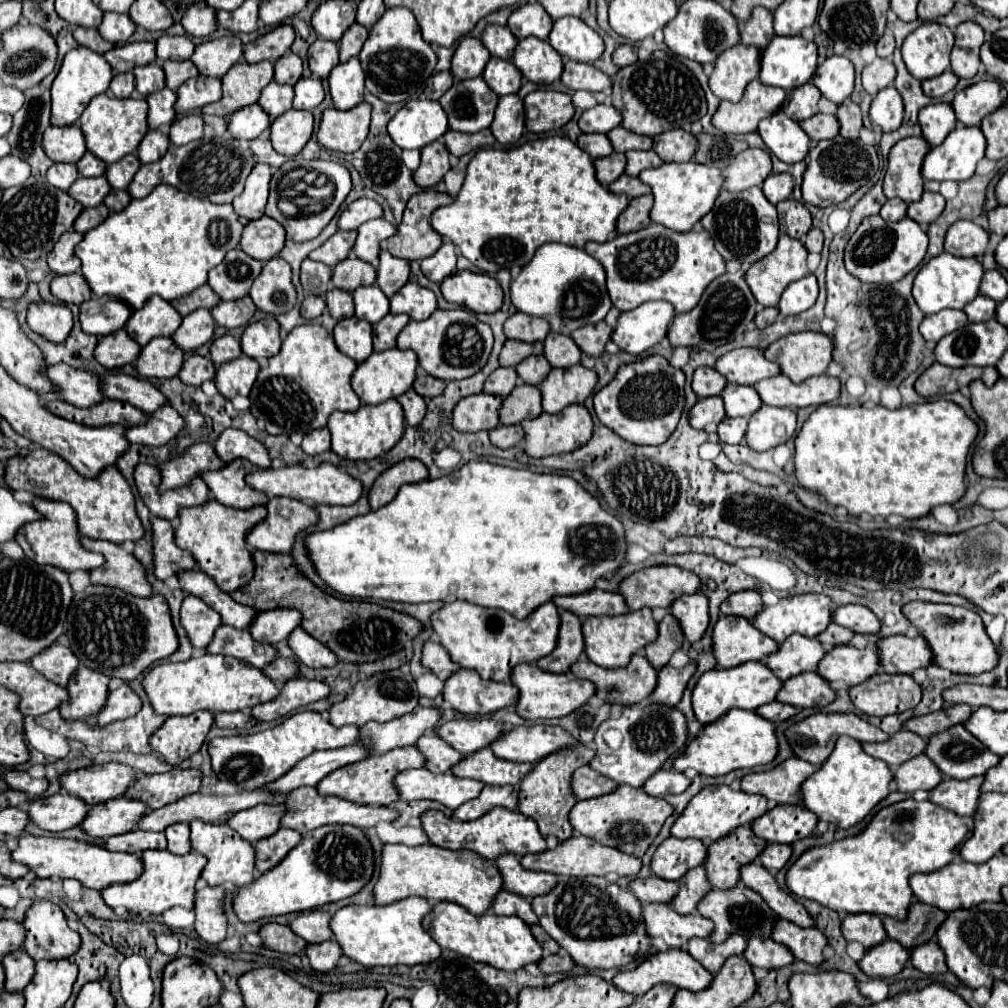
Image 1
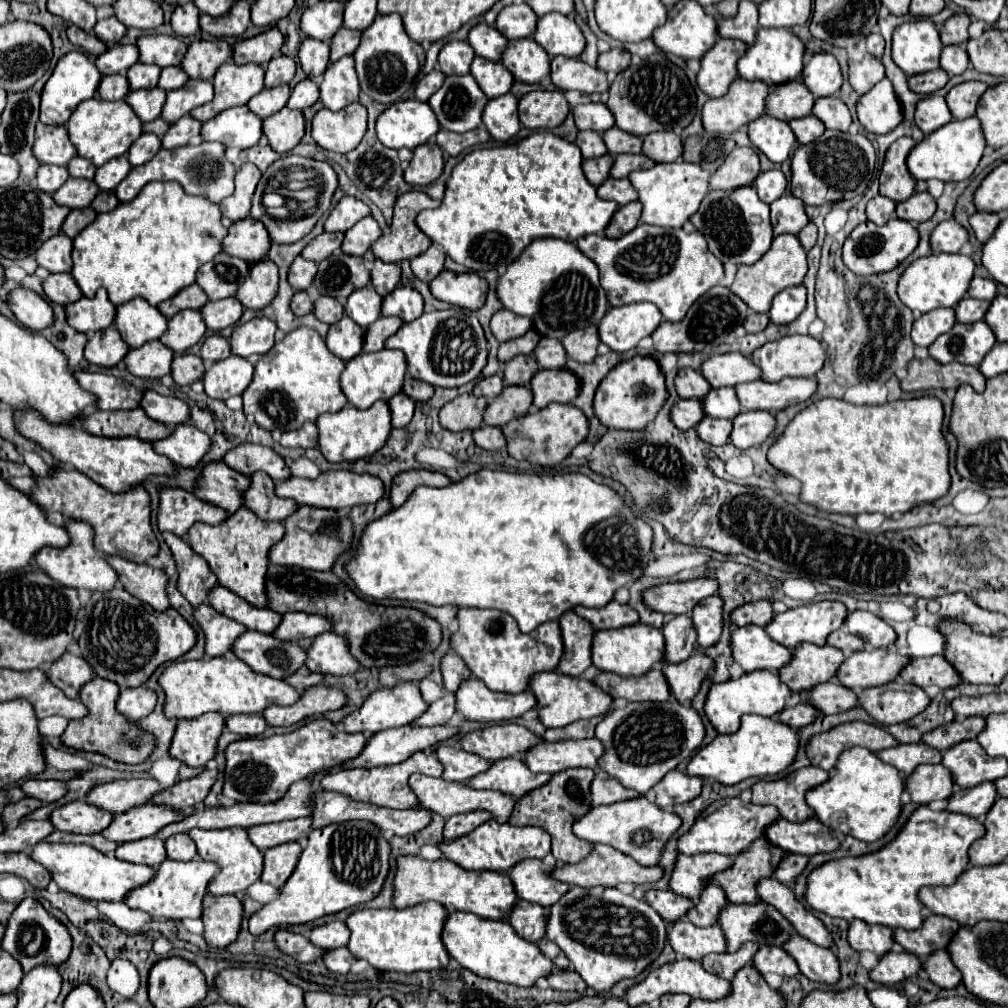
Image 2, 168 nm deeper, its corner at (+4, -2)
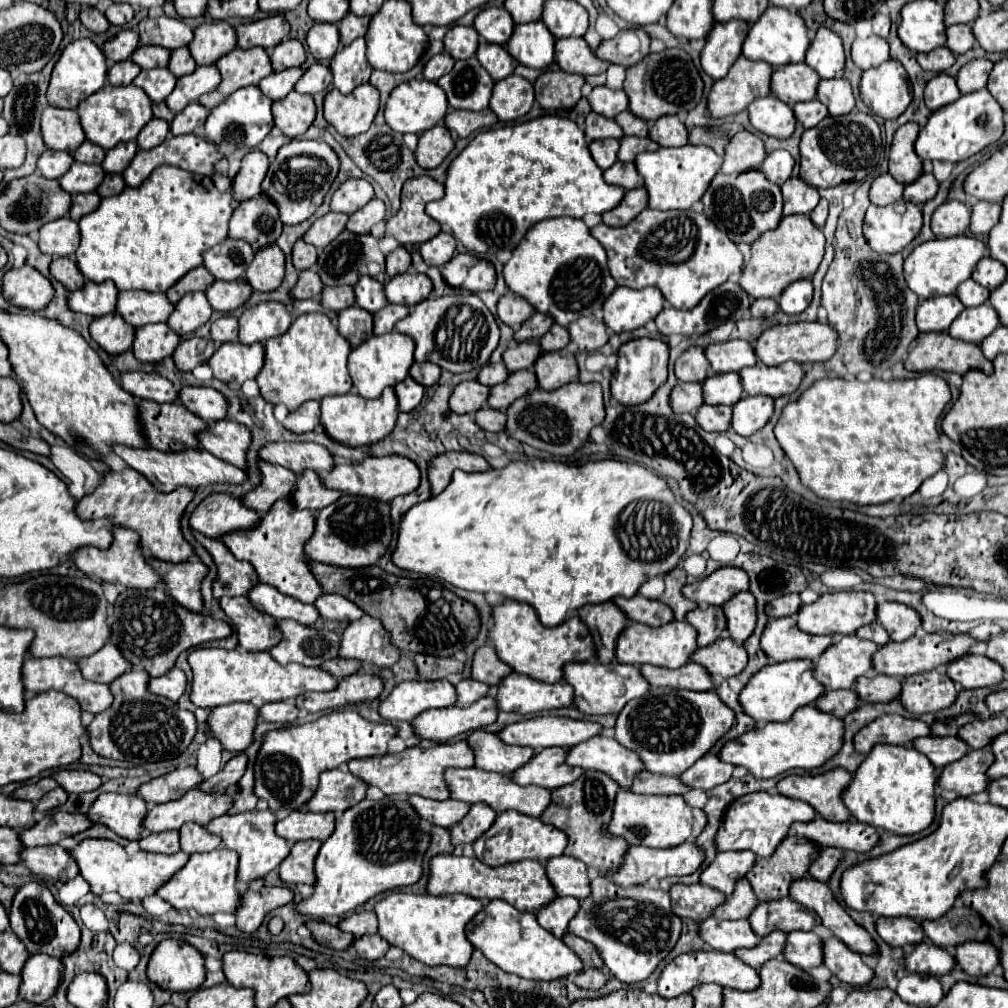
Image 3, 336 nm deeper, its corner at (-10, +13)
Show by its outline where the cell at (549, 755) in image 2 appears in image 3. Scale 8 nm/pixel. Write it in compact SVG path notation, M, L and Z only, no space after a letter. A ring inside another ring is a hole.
M598 735L590 741L584 741L582 745L576 745L574 749L568 749L566 763L572 767L582 769L598 769L604 773L610 773L612 779L618 781L620 787L628 789L632 785L634 775L644 769L640 757L620 745L614 737Z

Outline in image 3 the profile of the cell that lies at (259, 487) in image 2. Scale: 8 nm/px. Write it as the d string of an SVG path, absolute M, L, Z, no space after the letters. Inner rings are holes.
M306 471L296 477L292 501L298 509L320 511L322 507L334 503L340 495L342 495L340 491L332 491L320 485L320 477L314 471Z

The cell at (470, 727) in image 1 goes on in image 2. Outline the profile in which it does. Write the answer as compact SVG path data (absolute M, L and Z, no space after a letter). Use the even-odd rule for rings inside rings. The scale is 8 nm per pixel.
M512 722L470 732L460 740L464 750L476 752L478 756L484 756L486 760L492 760L492 762L528 752L540 742L542 742L540 736Z

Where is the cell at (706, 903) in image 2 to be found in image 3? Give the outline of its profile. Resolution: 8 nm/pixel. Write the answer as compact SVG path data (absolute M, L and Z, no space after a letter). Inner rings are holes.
M738 881L738 885L734 885L734 893L730 897L726 897L726 901L722 905L718 905L718 909L714 909L714 917L718 919L746 919L750 915L750 911L756 907L758 899L750 887L750 883Z

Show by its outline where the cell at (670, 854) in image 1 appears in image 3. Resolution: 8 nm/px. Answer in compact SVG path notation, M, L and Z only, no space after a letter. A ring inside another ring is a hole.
M718 851L714 861L702 871L700 883L718 889L724 895L730 895L734 889L734 883L748 873L754 861L756 857L750 851L742 851L742 853Z

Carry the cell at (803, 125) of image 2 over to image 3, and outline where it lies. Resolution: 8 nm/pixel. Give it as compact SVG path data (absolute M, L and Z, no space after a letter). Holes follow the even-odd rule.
M814 99L814 101L806 101L806 103L794 105L794 115L796 115L798 123L804 125L804 129L812 129L828 115L828 109L826 109L826 105L818 103Z

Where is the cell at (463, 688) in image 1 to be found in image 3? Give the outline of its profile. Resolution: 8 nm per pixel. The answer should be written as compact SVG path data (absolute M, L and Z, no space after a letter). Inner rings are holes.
M510 673L496 685L494 701L500 711L518 711L522 715L528 715L558 707L570 707L572 687L564 681L544 683L520 673Z

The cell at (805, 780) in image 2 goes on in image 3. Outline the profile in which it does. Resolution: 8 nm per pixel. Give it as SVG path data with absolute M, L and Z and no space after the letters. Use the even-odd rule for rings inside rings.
M834 767L818 775L788 775L778 781L776 789L780 795L810 803L822 819L848 821L850 811L842 803L842 791L850 779L852 775L846 769Z

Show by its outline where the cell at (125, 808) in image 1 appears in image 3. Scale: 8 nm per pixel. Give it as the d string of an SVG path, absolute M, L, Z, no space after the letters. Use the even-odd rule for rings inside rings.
M190 789L178 801L154 805L142 819L142 827L150 833L160 833L168 829L180 829L188 821L206 825L214 817L224 815L230 805L232 799L224 793L204 793L200 789Z

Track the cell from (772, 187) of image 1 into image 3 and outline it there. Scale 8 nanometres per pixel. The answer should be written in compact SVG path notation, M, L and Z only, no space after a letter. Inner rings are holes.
M780 149L780 151L768 153L768 157L762 163L762 171L764 171L764 175L766 175L766 179L770 183L782 185L792 175L794 163L796 163L794 157L788 151L782 151Z

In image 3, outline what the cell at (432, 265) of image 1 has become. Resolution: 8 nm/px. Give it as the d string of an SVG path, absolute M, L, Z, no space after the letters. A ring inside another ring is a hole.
M438 233L434 239L426 241L420 245L420 253L422 253L422 259L428 263L428 265L434 265L434 267L442 267L446 265L452 255L456 253L456 239L452 233Z

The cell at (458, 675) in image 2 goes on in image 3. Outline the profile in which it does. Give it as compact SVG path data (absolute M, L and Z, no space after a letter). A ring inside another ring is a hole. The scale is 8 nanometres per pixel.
M484 645L476 649L472 659L472 679L478 679L486 685L496 685L502 677L512 673L510 667L506 667L498 657L492 645Z

